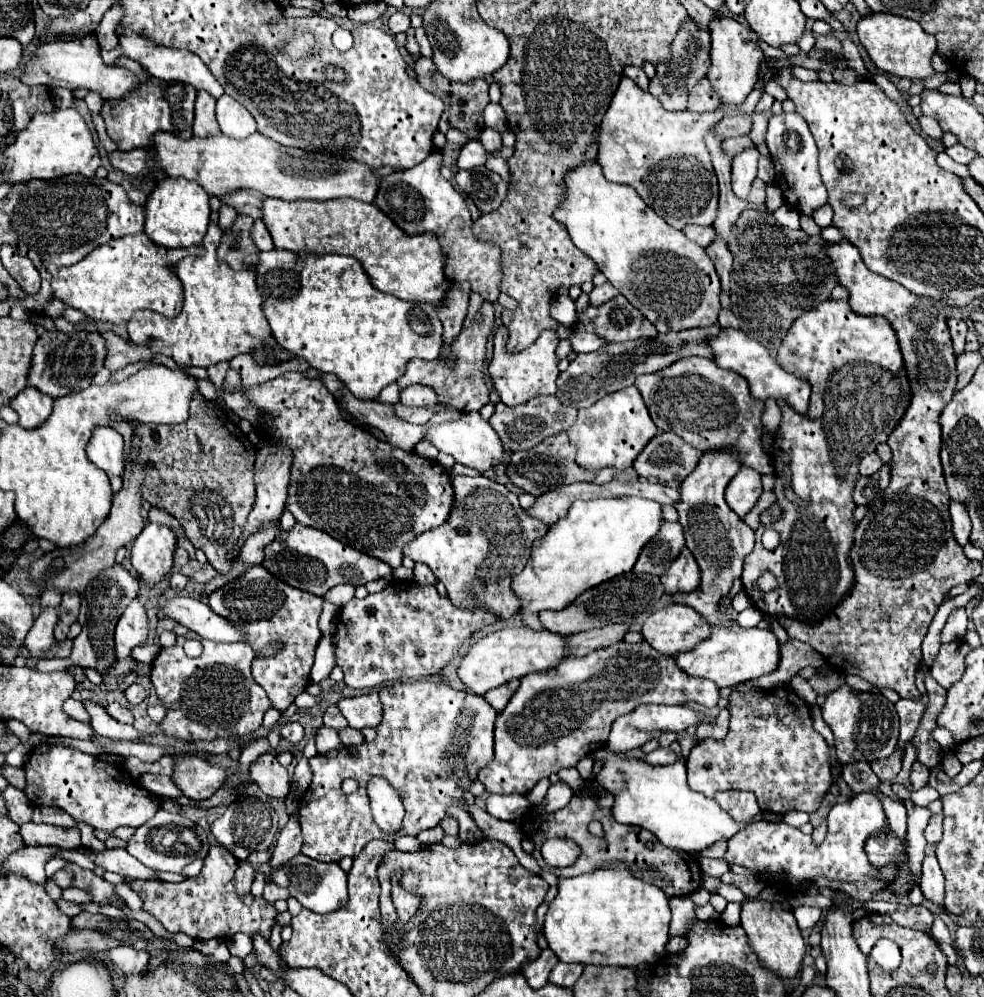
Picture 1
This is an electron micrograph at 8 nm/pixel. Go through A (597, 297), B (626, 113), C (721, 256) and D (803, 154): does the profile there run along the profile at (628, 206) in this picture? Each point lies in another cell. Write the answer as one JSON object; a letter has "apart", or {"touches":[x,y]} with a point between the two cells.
{"A":{"touches":[613,286]},"B":{"touches":[638,196]},"C":{"touches":[714,267]},"D":"apart"}

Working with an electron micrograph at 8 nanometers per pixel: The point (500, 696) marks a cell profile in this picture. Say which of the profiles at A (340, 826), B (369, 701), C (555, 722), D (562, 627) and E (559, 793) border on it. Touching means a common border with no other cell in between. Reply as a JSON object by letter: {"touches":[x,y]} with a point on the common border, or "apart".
{"A":{"touches":[490,704]},"B":"apart","C":{"touches":[511,696]},"D":"apart","E":"apart"}

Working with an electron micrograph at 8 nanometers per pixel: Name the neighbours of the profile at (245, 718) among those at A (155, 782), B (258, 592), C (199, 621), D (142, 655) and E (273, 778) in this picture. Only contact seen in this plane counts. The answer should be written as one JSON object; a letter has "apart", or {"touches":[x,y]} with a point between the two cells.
{"A":"apart","B":{"touches":[264,690]},"C":{"touches":[213,640]},"D":{"touches":[156,656]},"E":"apart"}

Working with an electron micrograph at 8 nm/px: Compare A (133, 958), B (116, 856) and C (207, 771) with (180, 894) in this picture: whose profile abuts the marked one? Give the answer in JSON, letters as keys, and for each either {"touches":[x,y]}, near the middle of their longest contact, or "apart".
{"A":"apart","B":{"touches":[142,879]},"C":"apart"}

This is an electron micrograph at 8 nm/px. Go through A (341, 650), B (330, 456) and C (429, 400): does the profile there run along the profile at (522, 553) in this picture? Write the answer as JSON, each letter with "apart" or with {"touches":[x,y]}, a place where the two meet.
{"A":{"touches":[471,608]},"B":{"touches":[439,524]},"C":"apart"}

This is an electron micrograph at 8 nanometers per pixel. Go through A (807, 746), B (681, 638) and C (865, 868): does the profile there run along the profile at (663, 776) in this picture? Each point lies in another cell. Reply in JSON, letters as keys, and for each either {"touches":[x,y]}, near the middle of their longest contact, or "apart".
{"A":{"touches":[690,787]},"B":"apart","C":{"touches":[739,832]}}

